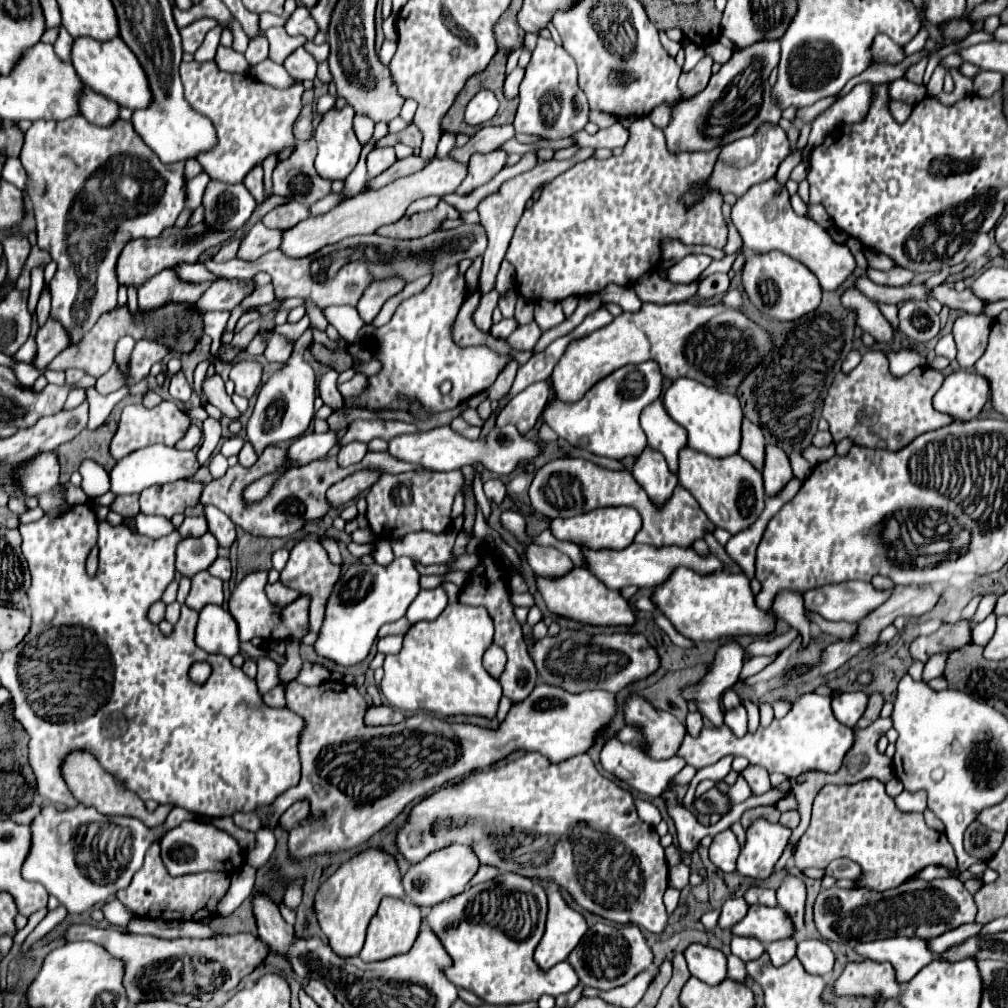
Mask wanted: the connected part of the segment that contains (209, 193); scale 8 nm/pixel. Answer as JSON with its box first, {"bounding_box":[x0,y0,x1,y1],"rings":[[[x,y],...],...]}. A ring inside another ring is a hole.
{"bounding_box":[204,182,256,230],"rings":[[[210,182],[204,198],[204,224],[216,230],[236,230],[240,228],[254,212],[256,200],[248,194],[244,184],[224,184]]]}

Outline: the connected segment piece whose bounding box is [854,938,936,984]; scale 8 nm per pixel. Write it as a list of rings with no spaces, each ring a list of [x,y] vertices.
[[[886,938],[866,944],[856,944],[854,950],[874,962],[890,962],[896,972],[896,980],[906,984],[910,982],[926,964],[936,958],[930,958],[926,950],[926,940],[920,938]]]

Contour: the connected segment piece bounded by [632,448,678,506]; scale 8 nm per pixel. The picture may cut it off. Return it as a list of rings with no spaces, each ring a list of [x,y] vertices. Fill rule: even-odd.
[[[650,448],[642,452],[642,458],[636,458],[632,476],[646,490],[646,494],[656,506],[664,506],[670,500],[674,488],[678,486],[676,474],[670,474],[662,454]]]

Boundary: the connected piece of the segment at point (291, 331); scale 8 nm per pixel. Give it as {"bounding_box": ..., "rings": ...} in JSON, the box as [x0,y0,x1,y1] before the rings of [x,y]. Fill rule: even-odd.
{"bounding_box":[284,316,310,340],"rings":[[[304,316],[304,318],[302,318],[300,322],[296,322],[296,324],[286,324],[286,326],[284,326],[284,334],[286,334],[288,338],[298,340],[298,338],[302,336],[302,332],[304,332],[308,326],[310,326],[310,318]]]}

